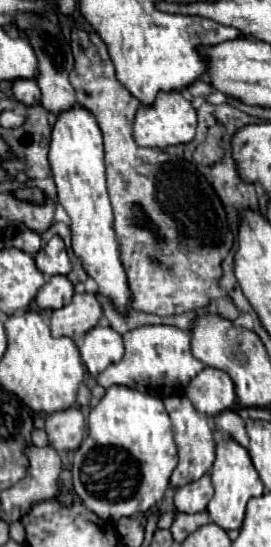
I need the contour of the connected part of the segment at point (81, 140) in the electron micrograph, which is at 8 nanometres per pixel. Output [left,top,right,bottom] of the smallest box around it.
[48,105,130,313]

